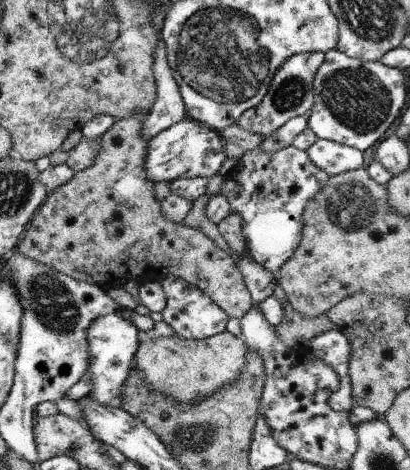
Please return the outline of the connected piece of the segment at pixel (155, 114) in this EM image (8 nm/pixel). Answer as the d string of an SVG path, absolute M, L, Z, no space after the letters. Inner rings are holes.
M161 38L157 39L157 47L153 53L153 79L155 79L155 99L141 123L141 137L145 141L149 141L161 130L167 129L185 117L179 88L167 65L165 45Z

